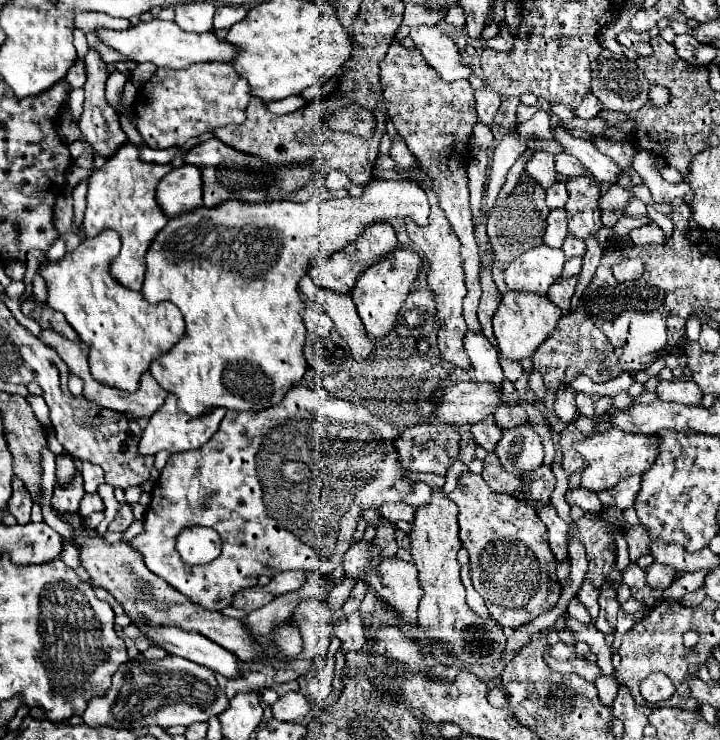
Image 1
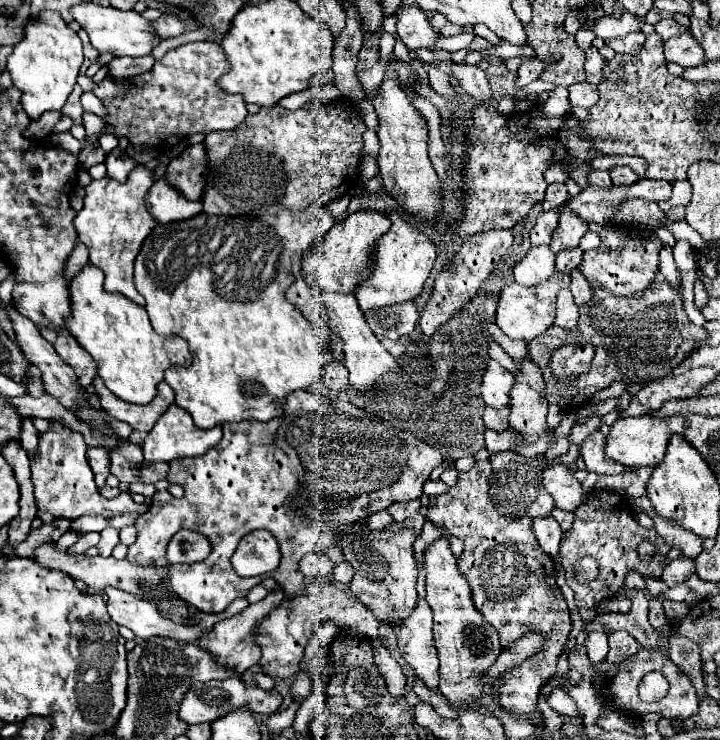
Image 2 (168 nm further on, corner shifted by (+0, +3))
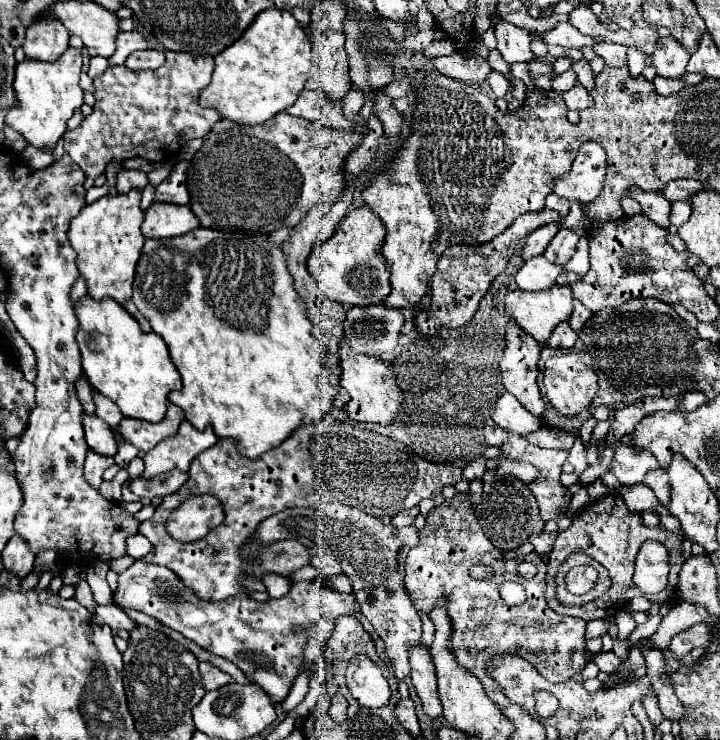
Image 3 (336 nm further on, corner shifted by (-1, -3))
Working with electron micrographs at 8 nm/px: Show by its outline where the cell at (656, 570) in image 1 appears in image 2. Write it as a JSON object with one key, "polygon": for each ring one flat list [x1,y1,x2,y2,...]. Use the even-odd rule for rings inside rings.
{"polygon":[[680,556,680,558,672,560,672,562,664,568,664,572,662,572,662,576,660,576,660,582,664,582,668,588,672,588,672,586,684,582,684,578,686,578,690,572,694,572,694,560]]}

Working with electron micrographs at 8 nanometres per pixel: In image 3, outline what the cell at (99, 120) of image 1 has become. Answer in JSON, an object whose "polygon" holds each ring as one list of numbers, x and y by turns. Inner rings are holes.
{"polygon":[[121,170,117,174,117,190,119,194,127,194,129,190,137,188,143,190,147,186,147,174,139,170]]}

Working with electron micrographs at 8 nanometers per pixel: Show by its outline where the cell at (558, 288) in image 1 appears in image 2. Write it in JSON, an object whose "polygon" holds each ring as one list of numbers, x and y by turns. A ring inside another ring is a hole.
{"polygon":[[562,290,558,294,558,302,556,302,556,326,560,328,574,328,578,322,578,306,574,304,574,298,570,294,570,290]]}

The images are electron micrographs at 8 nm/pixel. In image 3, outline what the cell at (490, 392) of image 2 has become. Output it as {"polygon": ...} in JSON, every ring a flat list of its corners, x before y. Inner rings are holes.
{"polygon":[[503,394,497,400,497,408,493,412,493,420,507,432,525,436,531,432,537,432,543,424,541,420,537,420,533,414,529,414,529,410,525,410,519,400,511,394]]}

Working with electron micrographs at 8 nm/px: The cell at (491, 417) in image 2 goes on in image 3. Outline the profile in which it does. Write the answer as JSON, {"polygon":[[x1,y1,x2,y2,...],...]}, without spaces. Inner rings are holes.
{"polygon":[[491,418,485,422,485,428,483,428,483,434,485,434,485,440,489,446,501,446,507,438,507,432,503,432]]}

